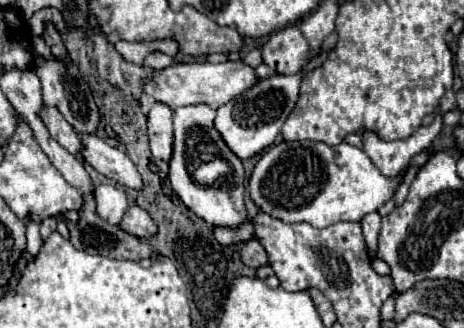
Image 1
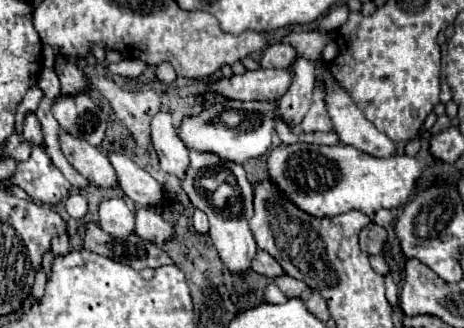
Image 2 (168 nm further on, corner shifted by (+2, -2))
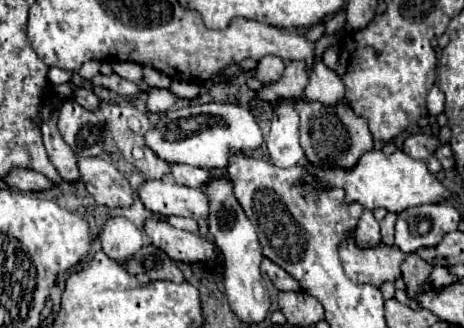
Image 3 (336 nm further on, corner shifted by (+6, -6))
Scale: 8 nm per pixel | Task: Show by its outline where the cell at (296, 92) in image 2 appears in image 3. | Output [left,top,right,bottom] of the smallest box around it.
[266,99,304,167]

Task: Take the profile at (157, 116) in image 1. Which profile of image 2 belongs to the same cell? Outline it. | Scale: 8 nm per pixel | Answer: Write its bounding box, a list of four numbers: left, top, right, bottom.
[150,111,190,179]

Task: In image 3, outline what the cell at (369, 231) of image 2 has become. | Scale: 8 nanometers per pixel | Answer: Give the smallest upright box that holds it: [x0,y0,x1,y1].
[356,209,380,247]

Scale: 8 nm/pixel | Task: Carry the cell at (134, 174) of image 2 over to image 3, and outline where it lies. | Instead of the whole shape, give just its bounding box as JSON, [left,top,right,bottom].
[138,179,210,221]

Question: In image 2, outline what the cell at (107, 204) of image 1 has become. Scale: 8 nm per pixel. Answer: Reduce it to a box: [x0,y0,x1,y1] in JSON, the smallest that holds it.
[100,197,134,239]

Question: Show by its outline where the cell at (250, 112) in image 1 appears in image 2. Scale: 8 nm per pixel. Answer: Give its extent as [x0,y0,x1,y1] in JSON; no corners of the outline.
[178,101,278,163]

